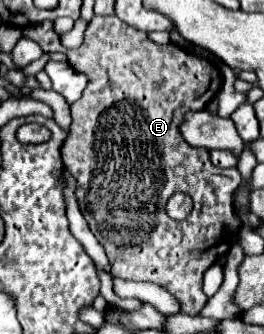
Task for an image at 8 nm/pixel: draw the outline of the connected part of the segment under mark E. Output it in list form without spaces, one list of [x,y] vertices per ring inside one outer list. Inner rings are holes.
[[[93,16],[91,18],[91,24],[87,26],[87,32],[85,32],[85,40],[79,48],[75,50],[69,50],[61,44],[61,36],[55,32],[53,28],[53,20],[45,20],[41,24],[35,24],[35,26],[29,26],[23,30],[23,36],[27,38],[33,38],[35,42],[41,44],[41,48],[49,48],[49,52],[63,52],[67,54],[67,60],[69,64],[73,66],[73,70],[85,74],[89,78],[85,90],[83,90],[83,96],[71,104],[71,116],[73,116],[73,124],[71,124],[71,134],[67,136],[67,140],[63,142],[63,148],[61,148],[61,156],[63,156],[63,164],[69,168],[69,172],[77,178],[77,200],[79,200],[79,208],[81,208],[81,214],[85,216],[91,232],[95,234],[95,238],[103,244],[105,248],[105,254],[109,256],[109,264],[111,264],[111,272],[115,278],[129,278],[129,280],[147,280],[147,282],[153,282],[153,284],[159,284],[163,286],[165,290],[169,290],[179,302],[181,302],[181,308],[185,314],[191,314],[191,316],[197,316],[199,310],[205,306],[207,302],[207,296],[203,294],[201,290],[201,278],[203,278],[203,272],[221,256],[229,250],[227,244],[221,244],[225,232],[231,228],[231,244],[237,240],[237,232],[239,232],[239,218],[235,216],[233,212],[233,190],[239,186],[241,182],[241,174],[237,168],[217,168],[211,164],[211,158],[209,158],[209,148],[195,148],[195,146],[189,146],[181,134],[181,124],[185,122],[185,114],[187,112],[197,112],[197,110],[203,110],[207,106],[209,100],[213,100],[217,96],[217,92],[221,90],[221,74],[219,74],[219,68],[205,60],[205,58],[195,58],[193,54],[189,54],[187,50],[183,50],[181,46],[173,46],[173,44],[157,44],[153,42],[145,32],[139,32],[131,26],[127,26],[125,22],[121,22],[117,16]],[[175,192],[185,192],[193,198],[195,206],[193,206],[193,212],[189,214],[189,218],[181,220],[181,222],[175,222],[171,220],[167,214],[165,214],[165,202],[169,200],[171,194]]]

